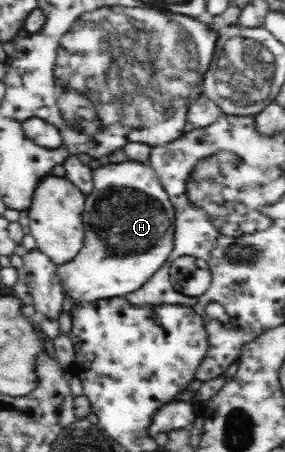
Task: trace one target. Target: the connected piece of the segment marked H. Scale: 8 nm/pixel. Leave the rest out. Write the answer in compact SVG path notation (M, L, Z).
M124 161L94 171L94 191L86 195L84 248L71 263L58 265L64 297L73 303L122 297L136 292L171 257L175 210L152 167Z

